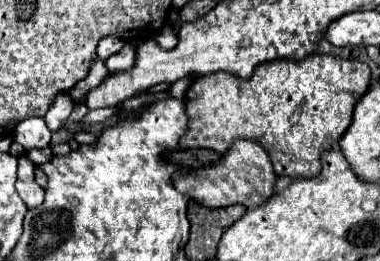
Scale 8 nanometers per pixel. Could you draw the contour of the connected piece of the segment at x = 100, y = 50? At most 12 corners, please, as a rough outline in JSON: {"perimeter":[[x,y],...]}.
{"perimeter":[[105,37],[97,45],[101,61],[119,53],[123,41],[119,37]]}

